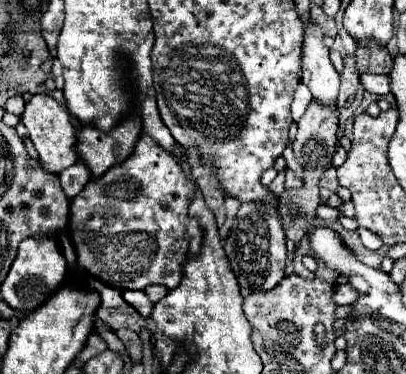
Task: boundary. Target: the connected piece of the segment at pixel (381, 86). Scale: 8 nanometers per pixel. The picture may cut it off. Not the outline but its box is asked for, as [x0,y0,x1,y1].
[360,74,390,96]

